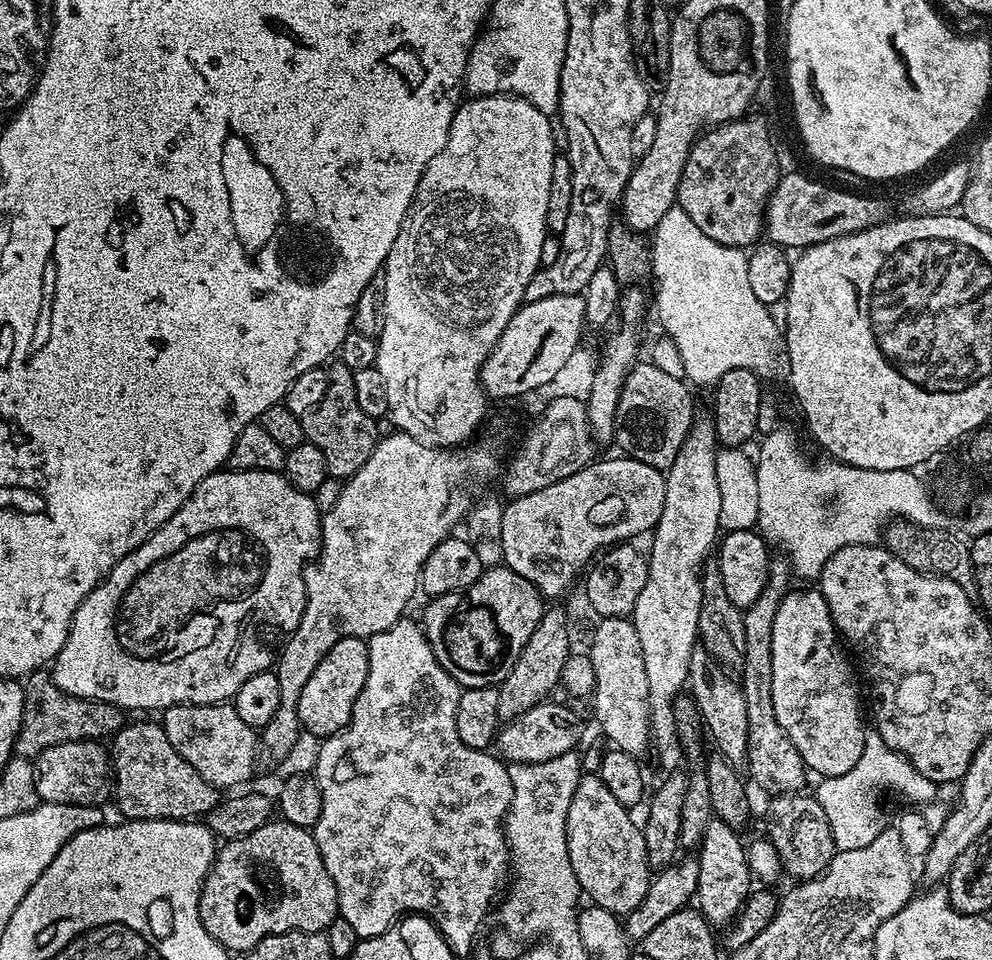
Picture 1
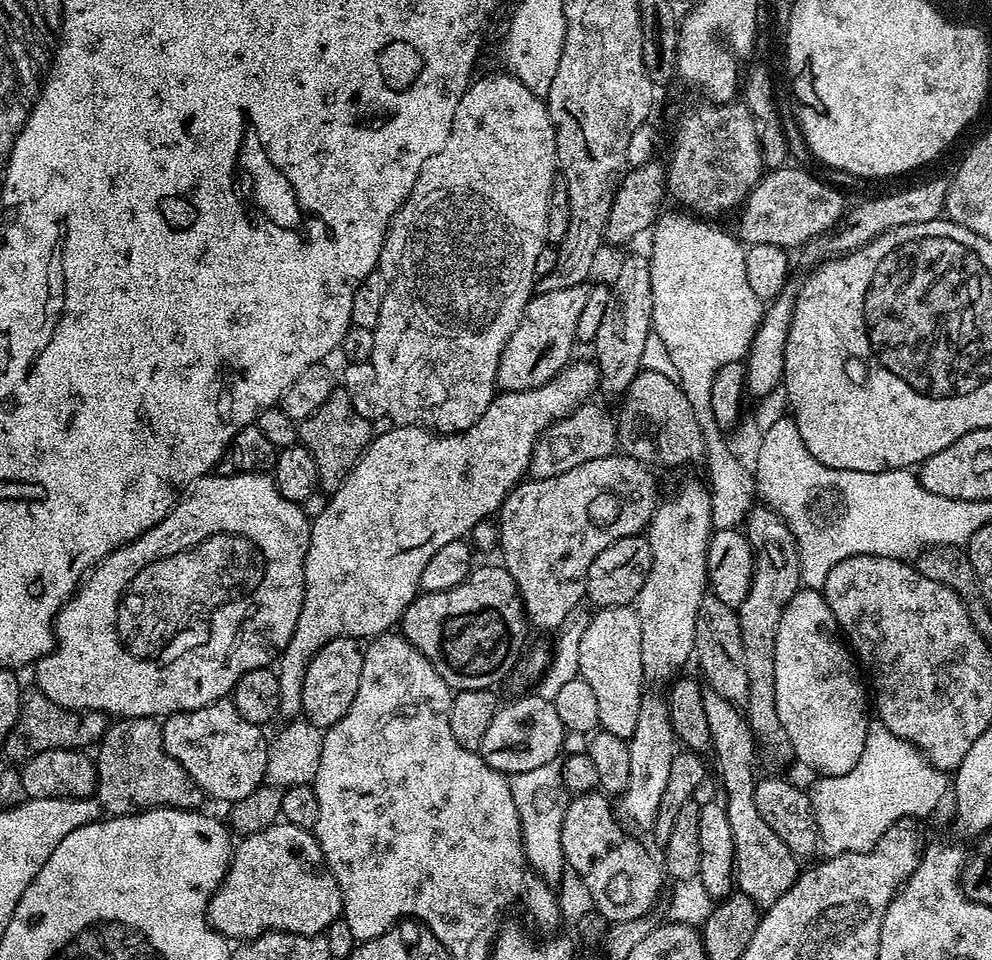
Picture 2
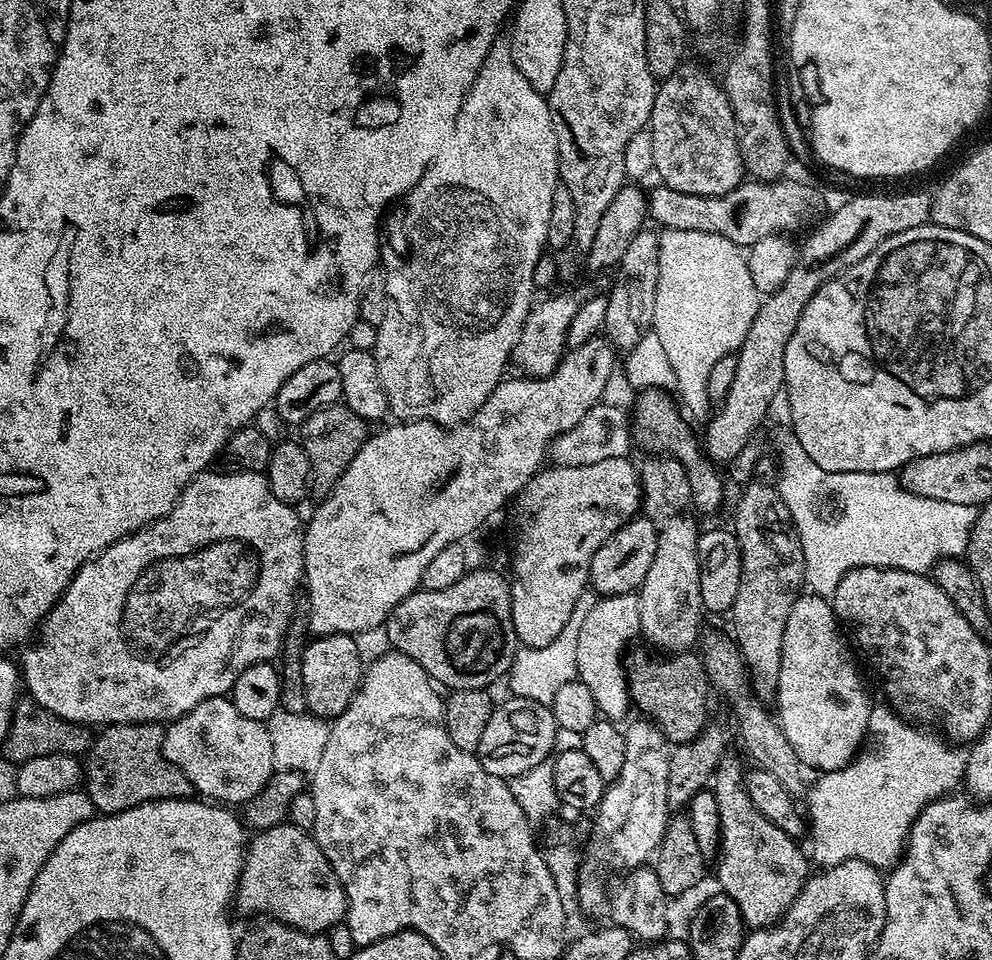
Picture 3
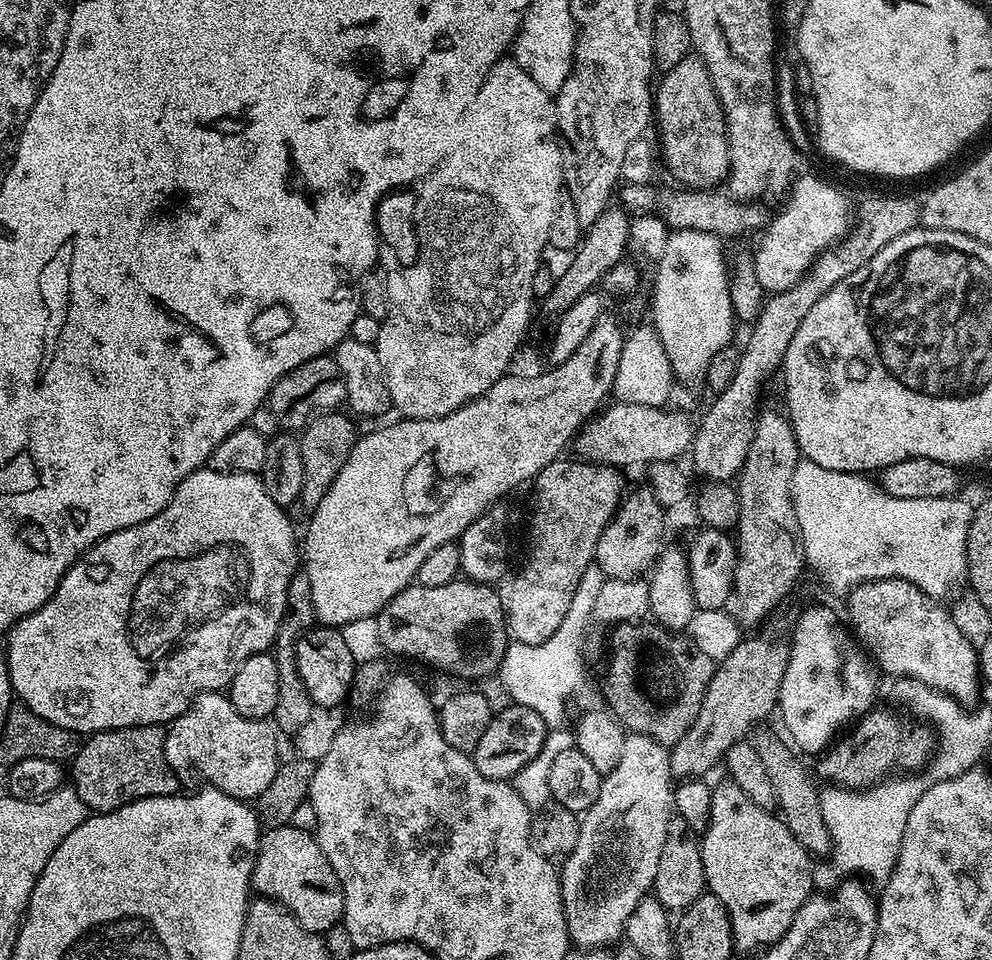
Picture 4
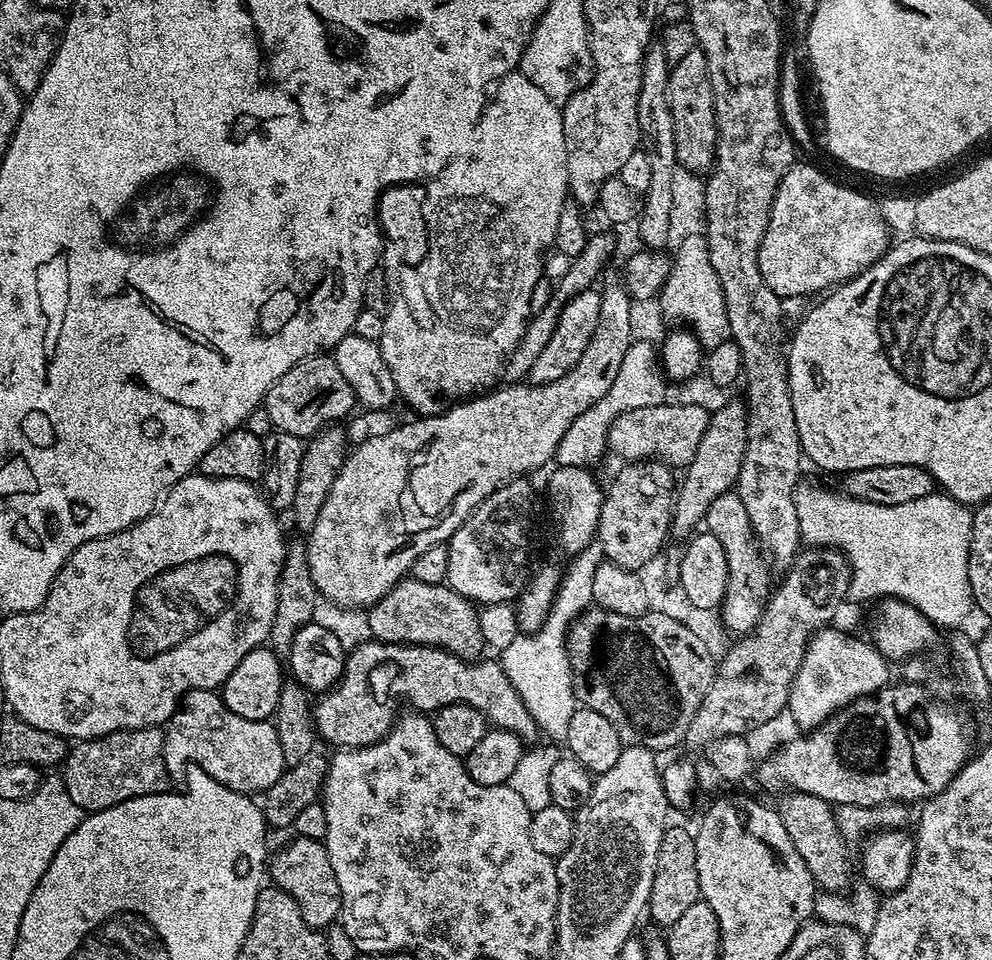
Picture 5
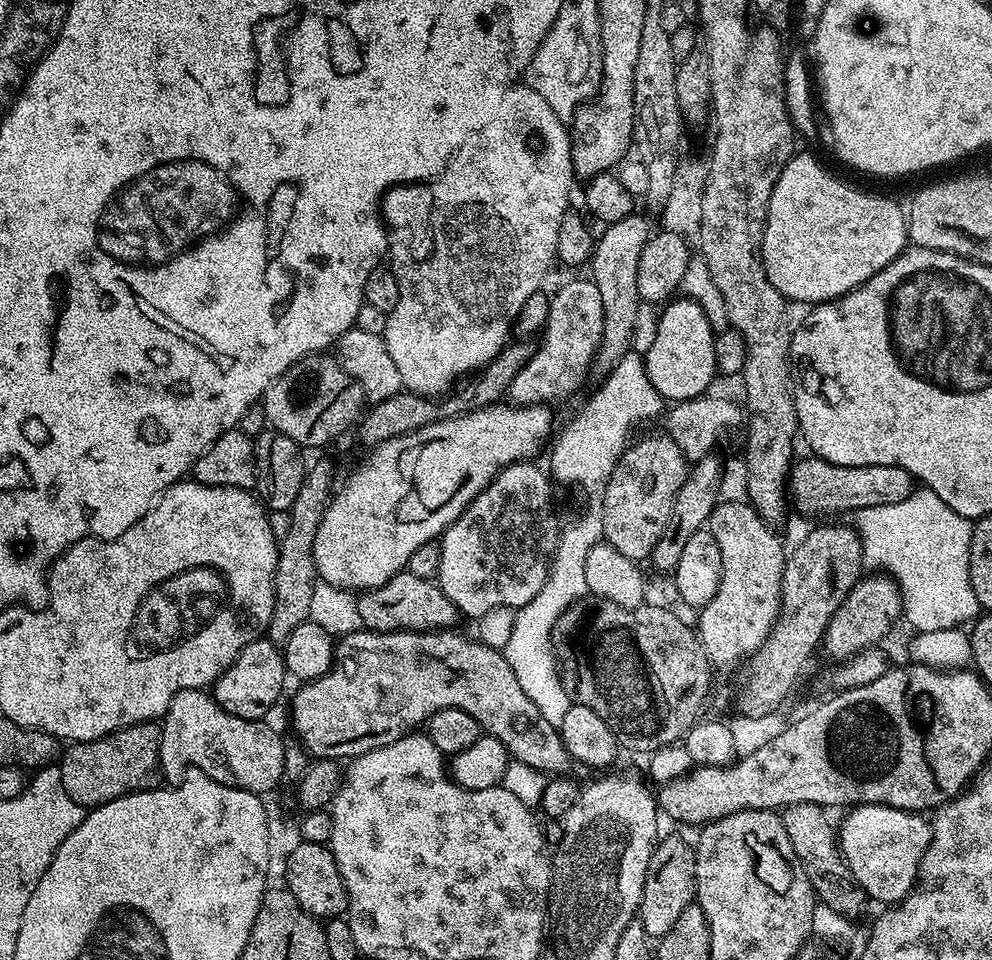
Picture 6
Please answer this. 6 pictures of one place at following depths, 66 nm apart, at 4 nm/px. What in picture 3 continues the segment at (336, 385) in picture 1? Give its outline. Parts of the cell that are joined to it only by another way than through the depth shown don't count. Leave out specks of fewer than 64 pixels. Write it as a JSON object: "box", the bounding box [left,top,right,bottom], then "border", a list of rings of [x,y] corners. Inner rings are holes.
{"box":[298,402,370,498],"border":[[[343,402],[310,414],[310,418],[306,418],[304,423],[299,425],[298,443],[306,450],[306,458],[310,458],[312,475],[310,492],[313,497],[323,498],[330,494],[330,490],[334,490],[346,466],[354,462],[354,454],[358,454],[358,450],[368,439],[370,435],[368,428],[370,428],[369,421],[354,414],[354,410],[347,408]]]}

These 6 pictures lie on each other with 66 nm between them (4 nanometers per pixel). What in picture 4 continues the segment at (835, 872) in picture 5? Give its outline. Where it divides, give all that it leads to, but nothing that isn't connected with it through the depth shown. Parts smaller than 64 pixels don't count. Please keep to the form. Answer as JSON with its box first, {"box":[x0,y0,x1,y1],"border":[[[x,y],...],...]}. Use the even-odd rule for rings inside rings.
{"box":[756,736,832,858],"border":[[[764,736],[756,744],[758,758],[766,770],[768,781],[772,783],[772,792],[776,796],[775,807],[785,826],[790,830],[790,834],[794,834],[794,838],[798,838],[798,842],[807,852],[816,858],[827,857],[832,842],[819,805],[821,789],[816,788],[817,781],[810,774],[808,777],[803,762],[799,760],[801,757],[783,739],[781,740],[776,736]]]}

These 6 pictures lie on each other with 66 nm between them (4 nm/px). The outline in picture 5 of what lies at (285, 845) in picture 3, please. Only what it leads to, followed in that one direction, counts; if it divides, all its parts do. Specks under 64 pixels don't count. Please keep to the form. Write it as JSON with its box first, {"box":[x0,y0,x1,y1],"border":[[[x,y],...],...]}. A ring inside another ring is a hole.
{"box":[270,836,340,930],"border":[[[301,836],[292,838],[277,856],[275,853],[271,857],[270,880],[275,887],[286,890],[294,902],[298,902],[298,910],[311,928],[323,930],[329,924],[337,923],[340,915],[338,878],[334,878],[334,869],[321,841]]]}

